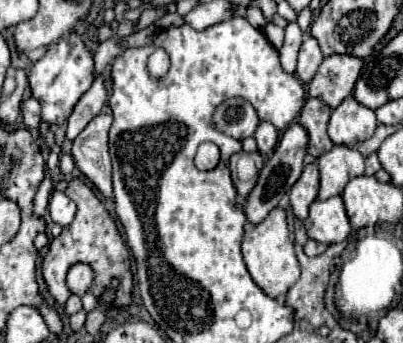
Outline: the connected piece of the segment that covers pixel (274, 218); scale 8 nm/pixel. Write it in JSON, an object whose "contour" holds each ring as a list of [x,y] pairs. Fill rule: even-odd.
{"contour":[[[275,208],[269,212],[269,216],[255,226],[247,226],[243,236],[243,260],[247,264],[247,270],[253,278],[253,282],[271,298],[285,296],[287,290],[297,282],[299,278],[299,262],[293,250],[293,242],[289,240],[289,228],[285,220],[285,212],[281,208]]]}

